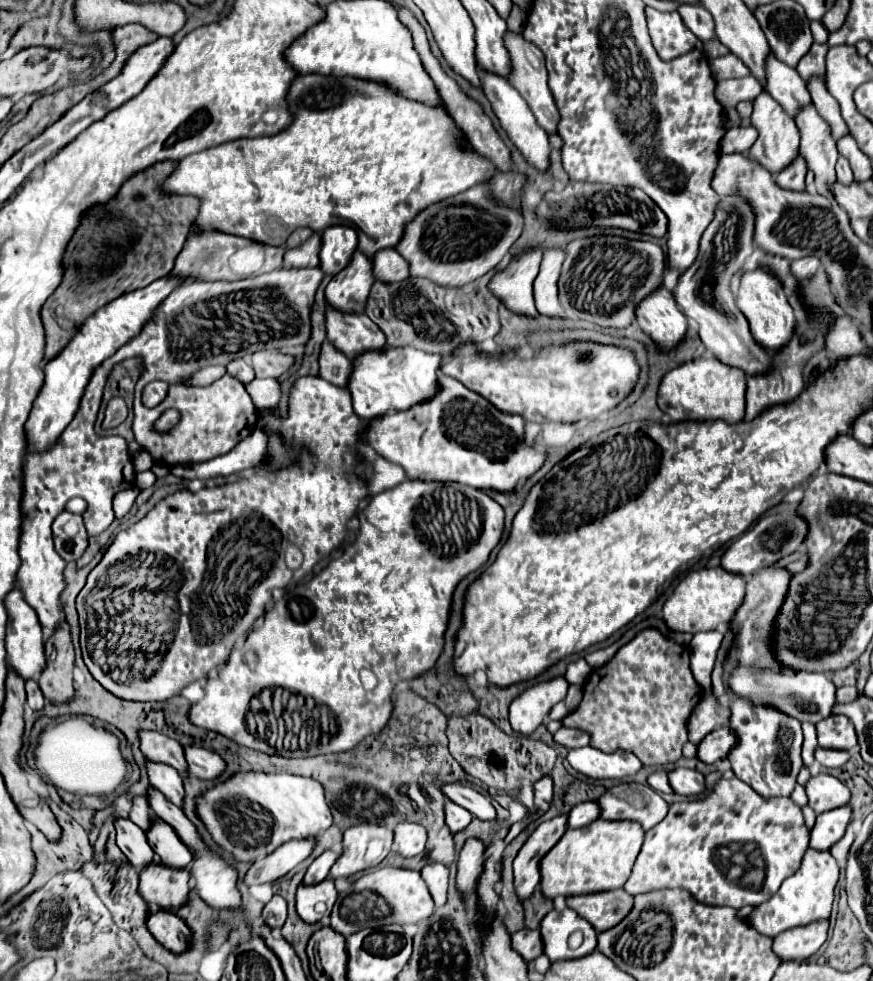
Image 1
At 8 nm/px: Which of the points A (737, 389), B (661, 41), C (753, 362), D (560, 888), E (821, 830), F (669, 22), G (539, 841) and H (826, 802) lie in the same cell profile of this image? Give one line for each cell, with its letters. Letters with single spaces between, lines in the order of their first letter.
A
B F
C
D
E
G
H

